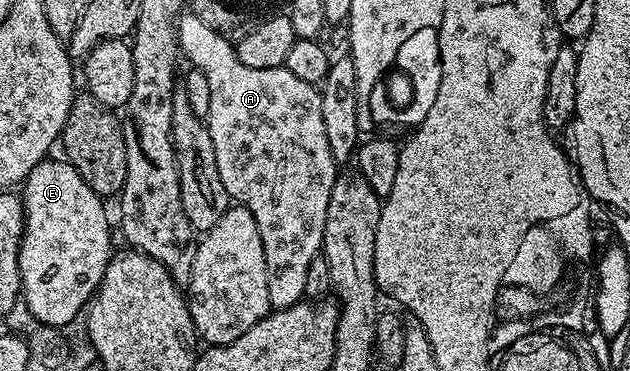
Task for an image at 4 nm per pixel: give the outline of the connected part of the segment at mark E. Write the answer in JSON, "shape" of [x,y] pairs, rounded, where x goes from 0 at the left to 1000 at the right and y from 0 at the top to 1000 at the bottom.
{"shape":[[[71,423],[60,445],[54,445],[54,456],[48,456],[48,466],[38,480],[35,496],[35,534],[38,542],[38,633],[32,644],[32,679],[29,682],[29,725],[32,728],[32,782],[35,787],[35,817],[46,844],[63,873],[76,881],[100,887],[108,868],[124,849],[124,838],[141,825],[143,809],[151,798],[152,782],[159,774],[162,747],[171,722],[171,701],[181,685],[178,668],[178,633],[171,625],[171,580],[165,571],[167,539],[149,520],[149,509],[143,509],[143,499],[137,499],[137,488],[130,488],[130,477],[124,477],[124,456],[117,456],[117,445],[111,445],[100,426]]]}

